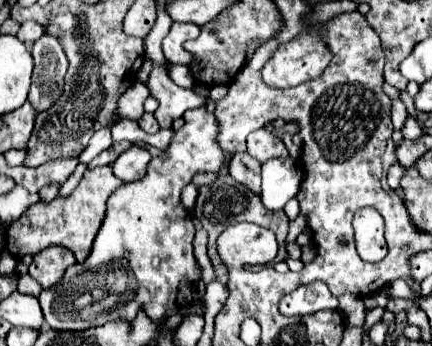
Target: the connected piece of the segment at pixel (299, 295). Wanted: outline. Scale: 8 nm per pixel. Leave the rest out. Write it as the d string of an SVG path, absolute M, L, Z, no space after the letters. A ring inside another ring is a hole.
M315 281L283 297L279 309L283 315L311 315L319 309L337 309L338 305L338 299L331 295L327 285Z

